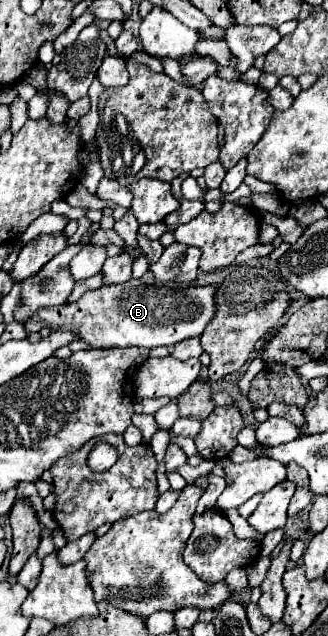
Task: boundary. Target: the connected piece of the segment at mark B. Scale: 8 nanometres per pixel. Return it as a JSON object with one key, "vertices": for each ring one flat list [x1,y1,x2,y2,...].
{"vertices":[[129,280,125,284,101,286,99,290,85,292,79,302,63,304,57,308,43,308,35,312,27,322,27,332,39,332,41,328,51,330,75,330,81,334,81,340,93,344,95,348,125,348,125,346,143,346,143,348,157,348,157,346,173,346,181,340,201,336,205,326,213,320,215,310,215,292,217,286,191,286,191,288,169,288,163,284,145,284,141,280]]}

